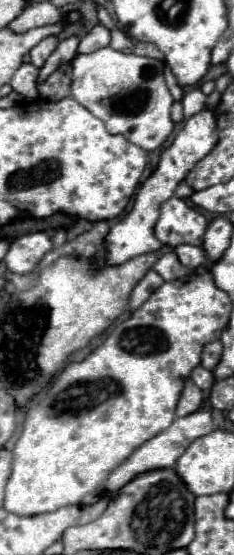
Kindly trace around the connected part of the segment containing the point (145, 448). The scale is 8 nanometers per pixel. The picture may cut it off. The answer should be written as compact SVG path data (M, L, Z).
M206 400L206 404L204 404L202 410L194 412L194 414L188 414L188 416L184 416L184 418L176 418L170 428L162 430L160 434L156 434L154 438L150 438L148 442L144 442L140 448L136 448L134 454L132 454L126 462L122 462L122 464L110 474L110 478L108 478L108 482L104 484L104 488L110 490L110 492L116 492L118 486L124 486L130 478L134 478L134 476L140 474L140 472L154 470L154 468L172 468L172 466L176 466L176 460L184 454L184 450L186 450L198 436L204 436L204 434L210 434L210 432L212 432L212 416L210 416L210 404L208 404L208 400Z

